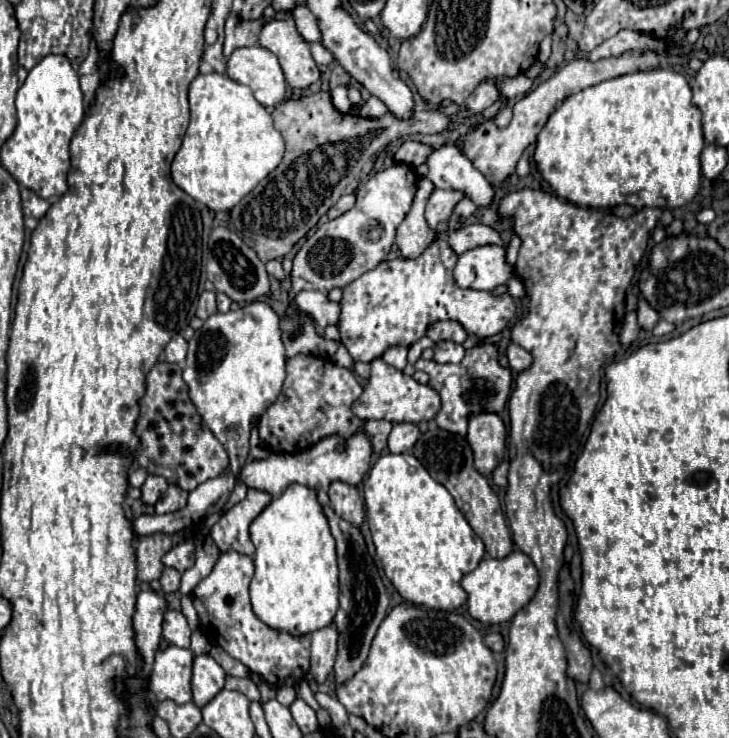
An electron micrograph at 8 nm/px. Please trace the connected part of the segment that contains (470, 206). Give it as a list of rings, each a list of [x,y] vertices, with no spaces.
[[[463,197],[463,199],[461,199],[457,205],[455,205],[455,209],[453,209],[453,211],[455,211],[459,217],[467,219],[469,215],[473,215],[473,213],[475,213],[475,209],[477,209],[477,207],[475,207],[475,203],[473,203],[471,199]]]

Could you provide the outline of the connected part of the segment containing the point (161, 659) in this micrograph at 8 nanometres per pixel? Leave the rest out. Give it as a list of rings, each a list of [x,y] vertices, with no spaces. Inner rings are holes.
[[[169,645],[155,653],[155,667],[149,677],[149,689],[159,701],[173,699],[175,703],[191,701],[191,667],[193,651]]]

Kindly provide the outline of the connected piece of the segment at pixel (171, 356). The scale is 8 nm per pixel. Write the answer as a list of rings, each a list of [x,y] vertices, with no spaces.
[[[179,333],[173,335],[165,347],[165,361],[181,365],[185,361],[185,353],[187,353],[187,341]]]

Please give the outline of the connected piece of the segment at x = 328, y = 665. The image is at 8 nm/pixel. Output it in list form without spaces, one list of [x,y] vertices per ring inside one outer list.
[[[333,625],[317,629],[317,633],[313,633],[311,669],[307,673],[307,679],[315,677],[319,683],[323,683],[327,675],[333,671],[335,657],[337,657],[337,629],[333,629]]]

